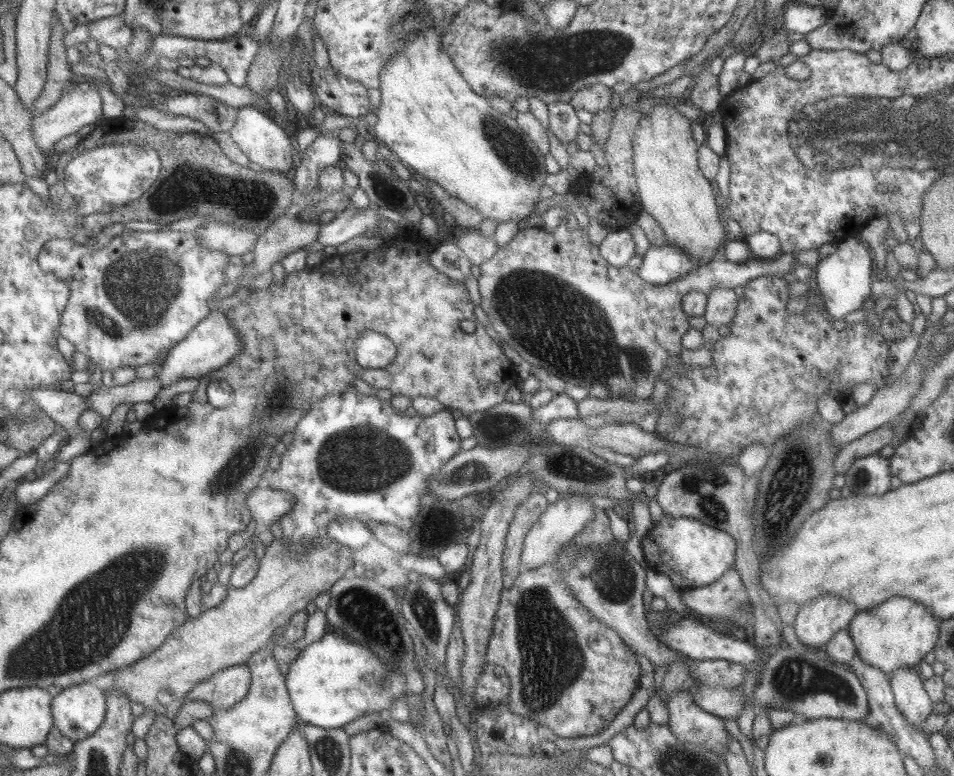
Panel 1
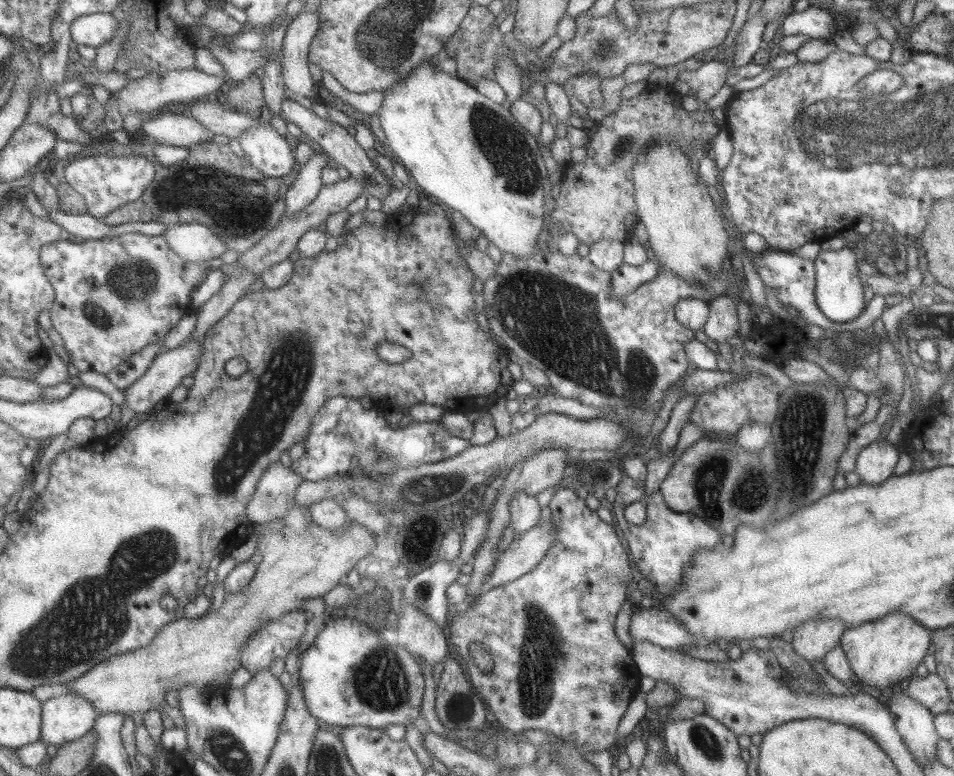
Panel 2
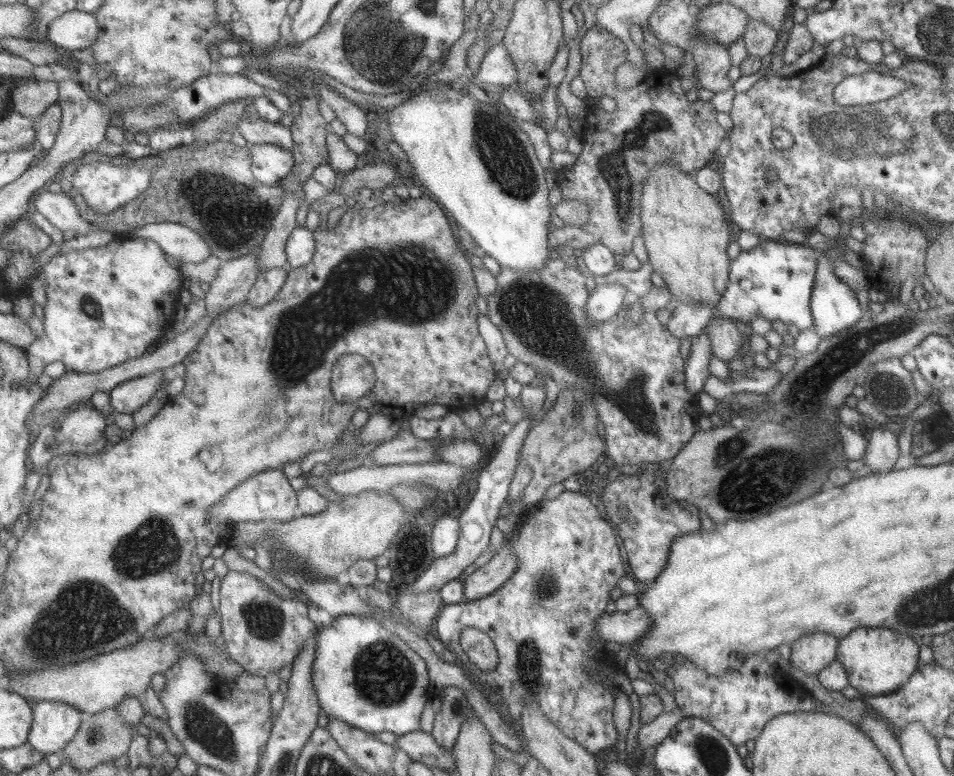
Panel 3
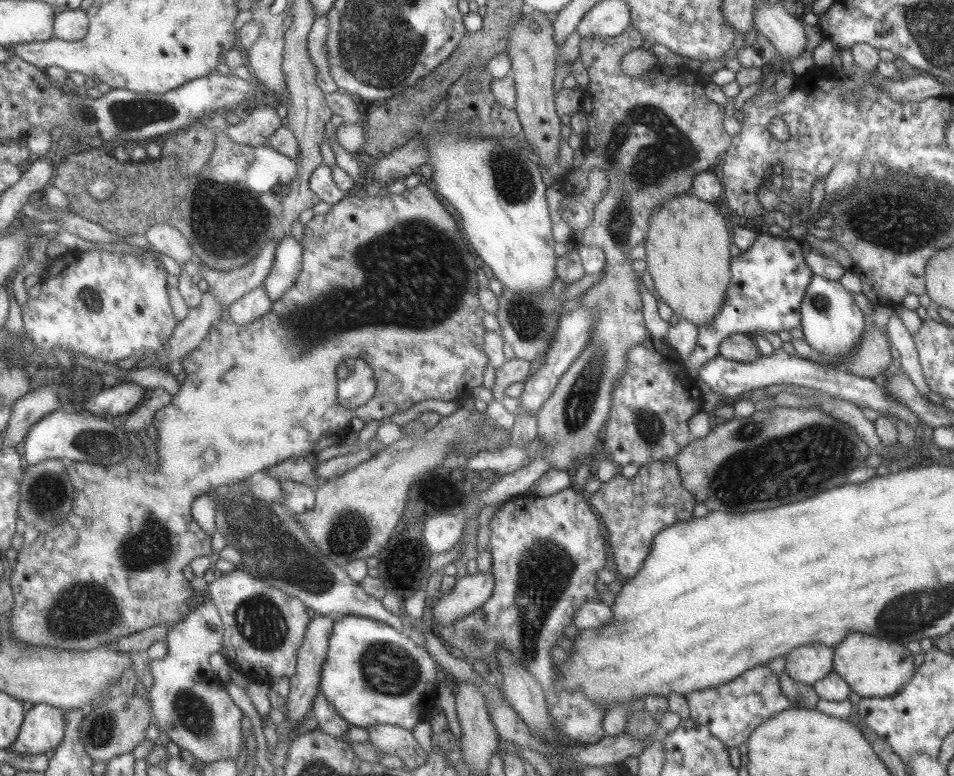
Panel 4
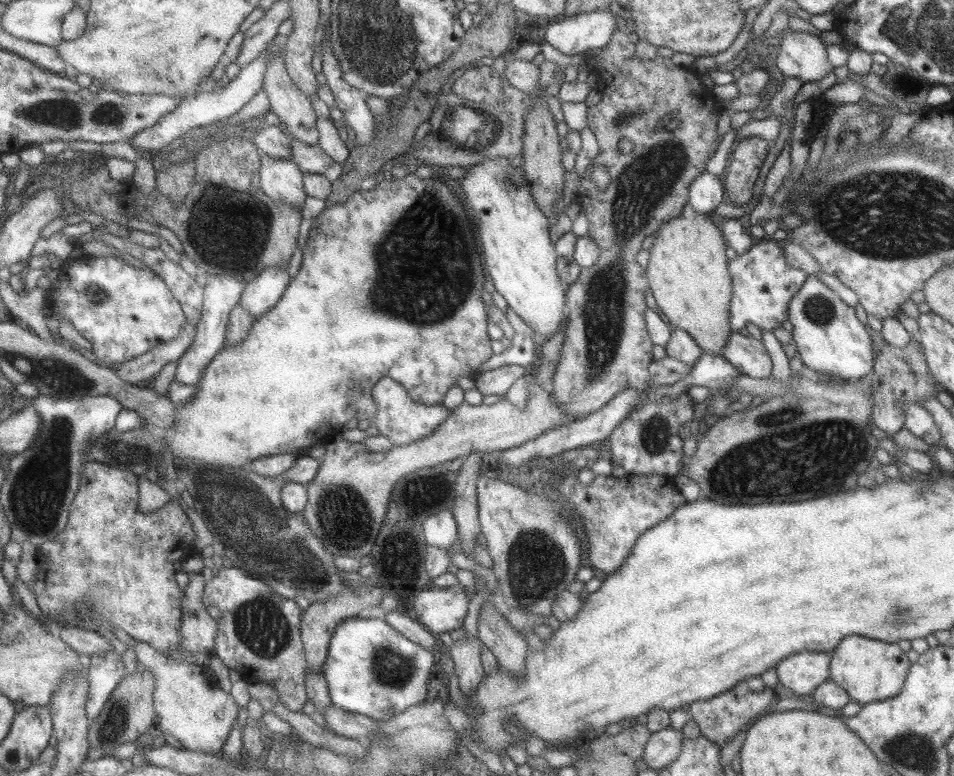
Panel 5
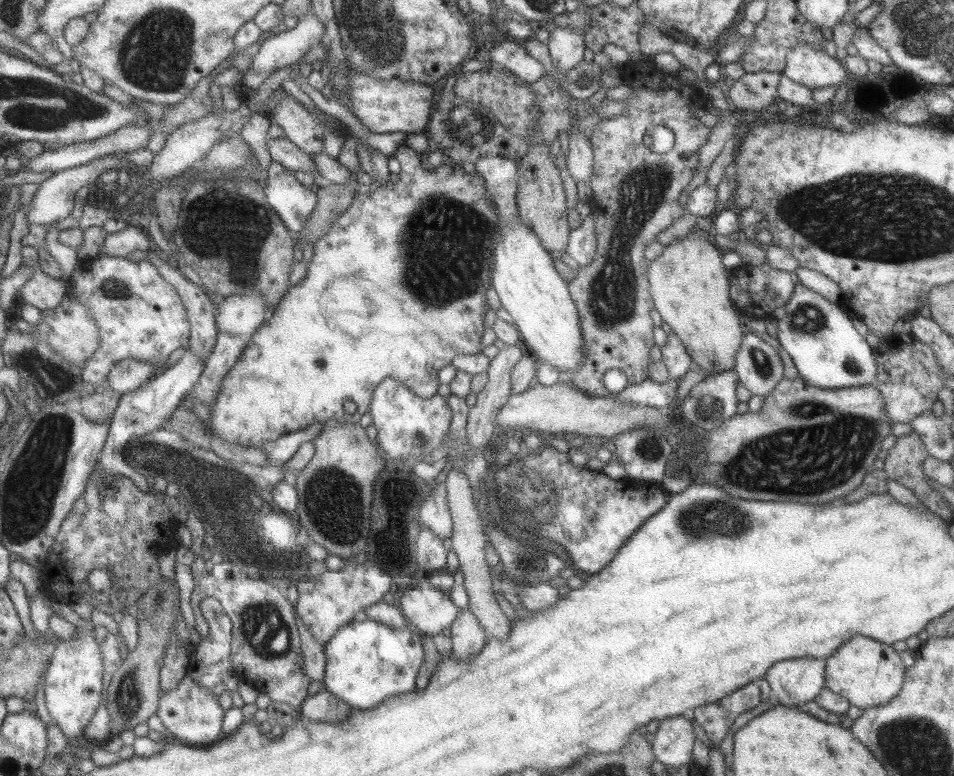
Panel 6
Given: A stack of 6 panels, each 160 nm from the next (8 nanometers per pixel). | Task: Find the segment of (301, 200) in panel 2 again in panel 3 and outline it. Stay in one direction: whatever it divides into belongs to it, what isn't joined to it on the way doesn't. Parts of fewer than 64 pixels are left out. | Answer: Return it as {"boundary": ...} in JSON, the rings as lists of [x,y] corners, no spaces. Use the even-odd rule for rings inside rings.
{"boundary":[[[285,192],[284,200],[274,214],[269,230],[265,233],[256,254],[256,270],[259,274],[267,272],[270,268],[283,267],[286,264],[284,246],[289,233],[298,226],[295,223],[295,210],[301,204],[294,194]]]}

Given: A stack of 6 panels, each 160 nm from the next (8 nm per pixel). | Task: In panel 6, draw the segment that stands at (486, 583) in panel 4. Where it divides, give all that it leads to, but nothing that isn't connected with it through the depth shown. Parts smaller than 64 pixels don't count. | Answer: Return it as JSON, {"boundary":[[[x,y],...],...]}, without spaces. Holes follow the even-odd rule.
{"boundary":[[[427,580],[403,592],[399,608],[407,623],[429,637],[451,626],[460,609],[449,599],[449,591],[433,588]]]}

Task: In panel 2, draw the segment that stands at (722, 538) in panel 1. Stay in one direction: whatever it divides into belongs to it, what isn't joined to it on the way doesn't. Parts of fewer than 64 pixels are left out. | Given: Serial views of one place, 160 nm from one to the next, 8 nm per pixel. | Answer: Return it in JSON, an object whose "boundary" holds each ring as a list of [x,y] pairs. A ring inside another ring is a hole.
{"boundary":[[[624,476],[610,493],[612,500],[611,515],[613,524],[624,541],[625,549],[639,572],[653,584],[657,592],[665,596],[672,595],[681,582],[680,574],[687,571],[690,558],[699,549],[710,549],[721,542],[720,532],[711,528],[702,518],[688,512],[672,511],[662,499],[659,489],[647,495],[645,500],[646,517],[642,524],[633,525],[623,519],[623,509],[630,502],[642,500],[645,496],[644,484]]]}

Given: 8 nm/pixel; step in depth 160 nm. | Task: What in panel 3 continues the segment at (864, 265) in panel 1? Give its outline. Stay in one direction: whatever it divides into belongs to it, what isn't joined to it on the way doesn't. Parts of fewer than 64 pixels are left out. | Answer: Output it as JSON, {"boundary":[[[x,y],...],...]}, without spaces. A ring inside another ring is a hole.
{"boundary":[[[820,253],[817,255],[816,273],[810,294],[809,310],[812,318],[811,328],[821,336],[821,339],[833,337],[833,335],[853,326],[859,319],[863,318],[861,306],[859,306],[859,302],[855,298],[853,288],[839,280],[838,276],[831,272],[827,257]]]}

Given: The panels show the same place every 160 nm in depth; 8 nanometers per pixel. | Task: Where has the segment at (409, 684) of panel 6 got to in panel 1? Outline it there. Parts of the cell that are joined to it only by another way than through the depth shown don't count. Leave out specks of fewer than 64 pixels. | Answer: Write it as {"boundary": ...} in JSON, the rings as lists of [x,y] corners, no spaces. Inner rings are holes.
{"boundary":[[[337,630],[323,633],[319,640],[300,650],[297,657],[288,665],[284,681],[297,721],[324,729],[342,728],[357,716],[371,714],[371,712],[387,713],[391,702],[397,698],[403,699],[407,695],[405,675],[389,672],[389,668],[377,654],[371,652],[365,645],[361,646],[353,642]]]}

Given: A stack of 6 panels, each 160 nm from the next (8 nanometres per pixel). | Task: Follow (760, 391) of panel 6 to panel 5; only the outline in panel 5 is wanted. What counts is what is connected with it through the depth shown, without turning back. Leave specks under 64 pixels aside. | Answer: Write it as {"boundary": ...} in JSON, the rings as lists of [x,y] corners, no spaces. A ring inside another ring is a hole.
{"boundary":[[[744,331],[731,332],[721,356],[737,373],[751,379],[767,379],[771,375],[772,363],[763,344]]]}

